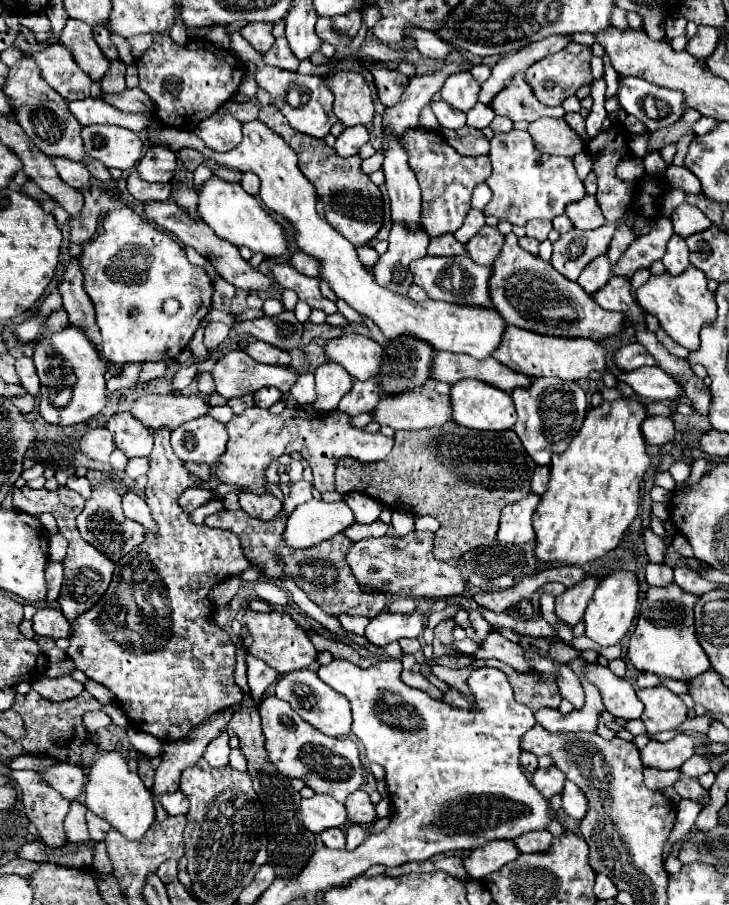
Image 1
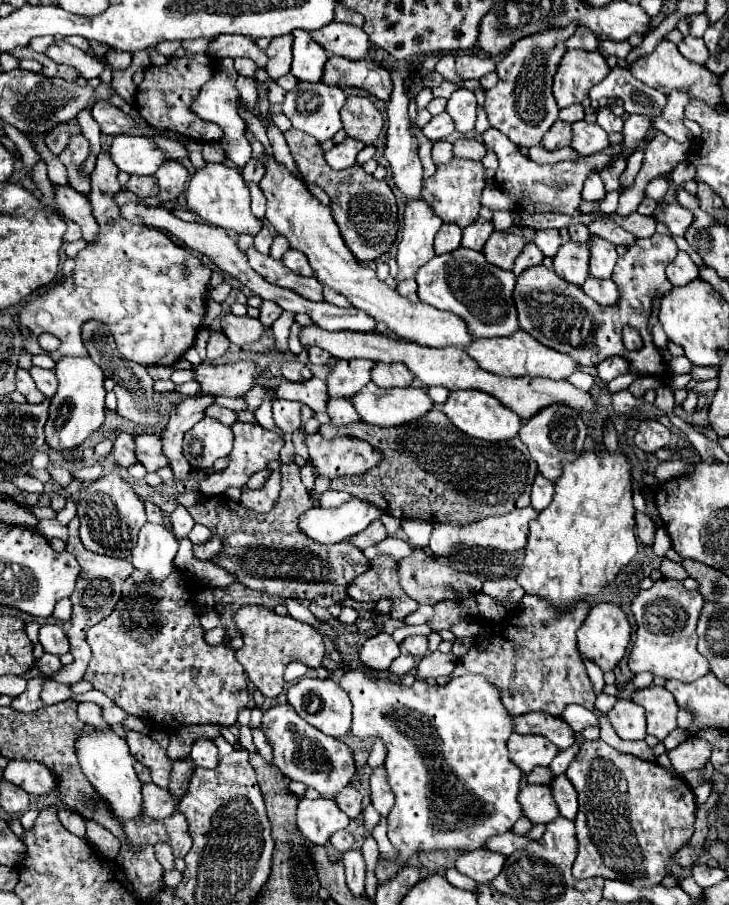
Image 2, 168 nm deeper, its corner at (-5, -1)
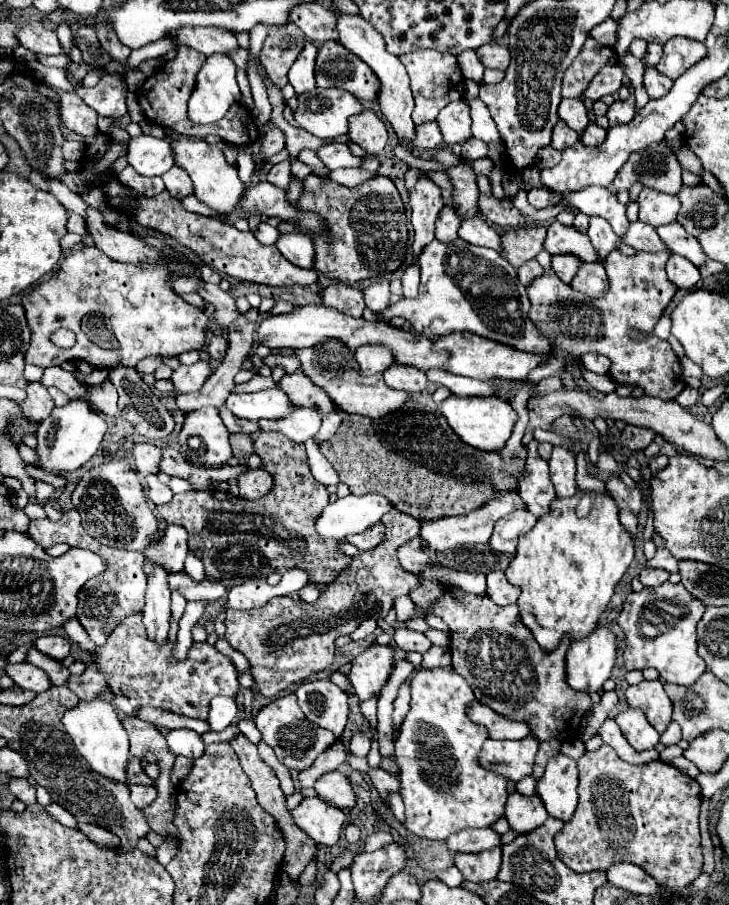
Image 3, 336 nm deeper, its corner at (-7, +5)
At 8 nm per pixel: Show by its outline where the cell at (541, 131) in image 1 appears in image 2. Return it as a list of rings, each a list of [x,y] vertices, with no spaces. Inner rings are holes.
[[[555,121],[543,137],[543,147],[549,151],[555,151],[565,145],[571,145],[571,125],[565,121]]]

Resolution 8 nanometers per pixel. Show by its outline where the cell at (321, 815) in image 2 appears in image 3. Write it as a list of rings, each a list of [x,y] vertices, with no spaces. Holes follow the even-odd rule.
[[[305,797],[293,809],[295,823],[319,845],[335,845],[345,825],[345,813],[319,797]]]

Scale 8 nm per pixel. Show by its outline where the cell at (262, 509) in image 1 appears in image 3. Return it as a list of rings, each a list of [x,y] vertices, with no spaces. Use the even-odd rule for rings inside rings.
[[[253,469],[247,475],[239,477],[239,497],[243,499],[261,499],[273,489],[273,477],[265,469]]]

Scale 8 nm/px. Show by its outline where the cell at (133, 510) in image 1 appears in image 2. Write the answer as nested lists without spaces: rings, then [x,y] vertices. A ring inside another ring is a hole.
[[[147,523],[137,537],[137,545],[131,551],[131,563],[135,569],[147,573],[153,583],[161,583],[173,571],[173,557],[179,545],[167,527]]]

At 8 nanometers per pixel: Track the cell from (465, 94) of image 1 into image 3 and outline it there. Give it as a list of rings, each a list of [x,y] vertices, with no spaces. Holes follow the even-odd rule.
[[[465,97],[445,105],[439,111],[437,121],[443,131],[445,145],[465,143],[471,137],[471,115],[469,115],[469,103]]]

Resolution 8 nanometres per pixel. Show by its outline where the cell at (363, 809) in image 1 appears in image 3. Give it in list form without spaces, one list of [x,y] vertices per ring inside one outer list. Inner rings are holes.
[[[331,771],[321,775],[319,781],[315,783],[315,789],[325,803],[331,803],[339,809],[351,809],[357,803],[357,795],[351,789],[349,777],[343,775],[341,771]]]

